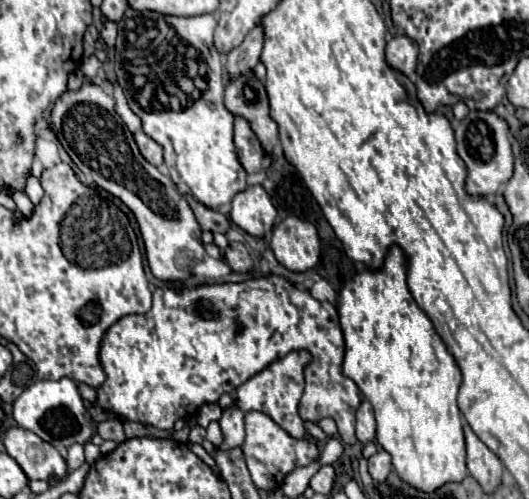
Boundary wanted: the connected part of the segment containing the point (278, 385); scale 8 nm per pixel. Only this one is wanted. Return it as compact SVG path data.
M306 351L288 353L286 357L274 361L272 365L268 365L264 371L256 373L254 377L250 377L236 391L236 405L238 405L238 409L242 409L244 413L250 413L250 411L268 413L292 437L304 437L306 431L304 431L304 421L298 415L298 401L300 401L302 391L304 391L302 371L308 365L308 361L310 361L310 355Z

